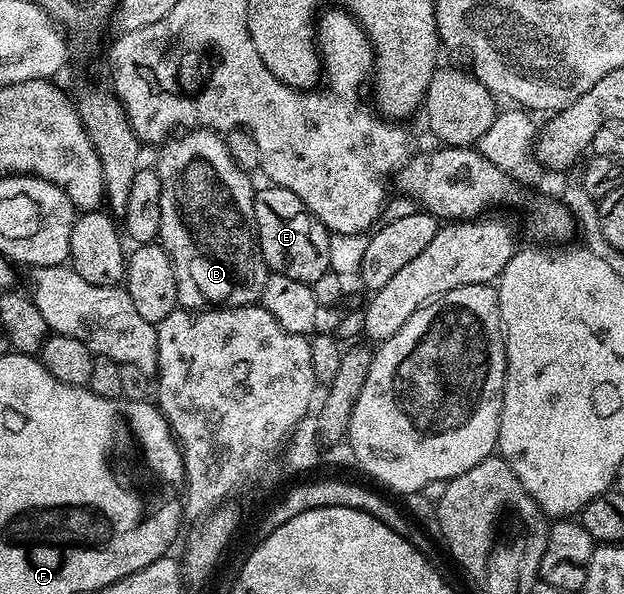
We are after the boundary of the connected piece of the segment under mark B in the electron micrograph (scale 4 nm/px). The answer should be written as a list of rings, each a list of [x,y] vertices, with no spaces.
[[[191,128],[181,133],[182,140],[172,138],[161,145],[162,153],[158,156],[156,171],[160,178],[160,230],[158,240],[163,248],[170,255],[170,261],[176,274],[176,286],[178,287],[178,302],[186,310],[202,310],[207,306],[225,306],[235,308],[245,304],[257,304],[262,299],[264,282],[268,275],[266,263],[262,260],[262,251],[258,245],[258,232],[254,228],[254,194],[255,185],[250,185],[251,177],[234,164],[233,158],[229,153],[225,139],[219,133],[209,128]]]

